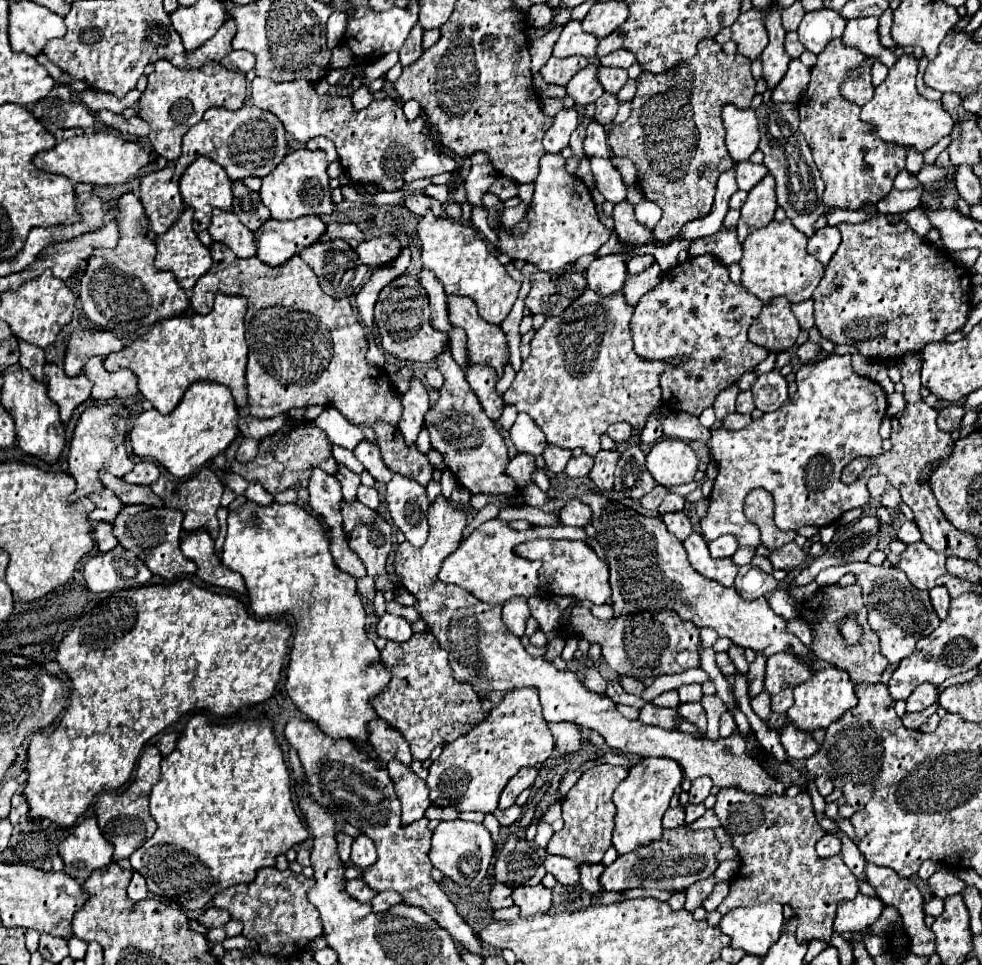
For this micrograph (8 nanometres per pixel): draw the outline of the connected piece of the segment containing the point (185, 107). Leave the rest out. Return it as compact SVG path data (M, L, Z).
M167 59L153 63L153 73L147 77L147 89L139 99L139 117L151 127L149 141L153 149L165 159L173 161L181 155L181 137L189 127L201 121L209 107L225 107L229 111L239 109L247 97L245 73L225 69L217 61L205 61L201 69L183 69L171 65Z

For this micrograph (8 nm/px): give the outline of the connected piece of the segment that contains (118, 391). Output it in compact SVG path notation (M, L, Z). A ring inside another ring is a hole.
M89 357L83 373L91 379L93 399L111 397L133 397L137 393L137 377L129 369L119 369L109 373L103 369L103 357Z

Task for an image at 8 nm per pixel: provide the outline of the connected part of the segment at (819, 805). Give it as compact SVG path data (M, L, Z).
M811 783L811 789L809 789L809 795L811 795L811 799L813 799L813 807L815 807L815 815L817 817L823 817L825 813L825 799L819 795L819 791L817 791L817 787L815 787L815 783Z

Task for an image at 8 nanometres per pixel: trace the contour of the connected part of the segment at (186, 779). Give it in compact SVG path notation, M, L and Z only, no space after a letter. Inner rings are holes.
M201 713L189 715L175 749L161 761L161 779L151 791L149 807L157 831L129 857L131 867L145 877L151 893L191 911L207 907L213 895L231 885L251 883L259 869L273 867L277 855L309 837L295 811L285 757L267 717L217 725Z

